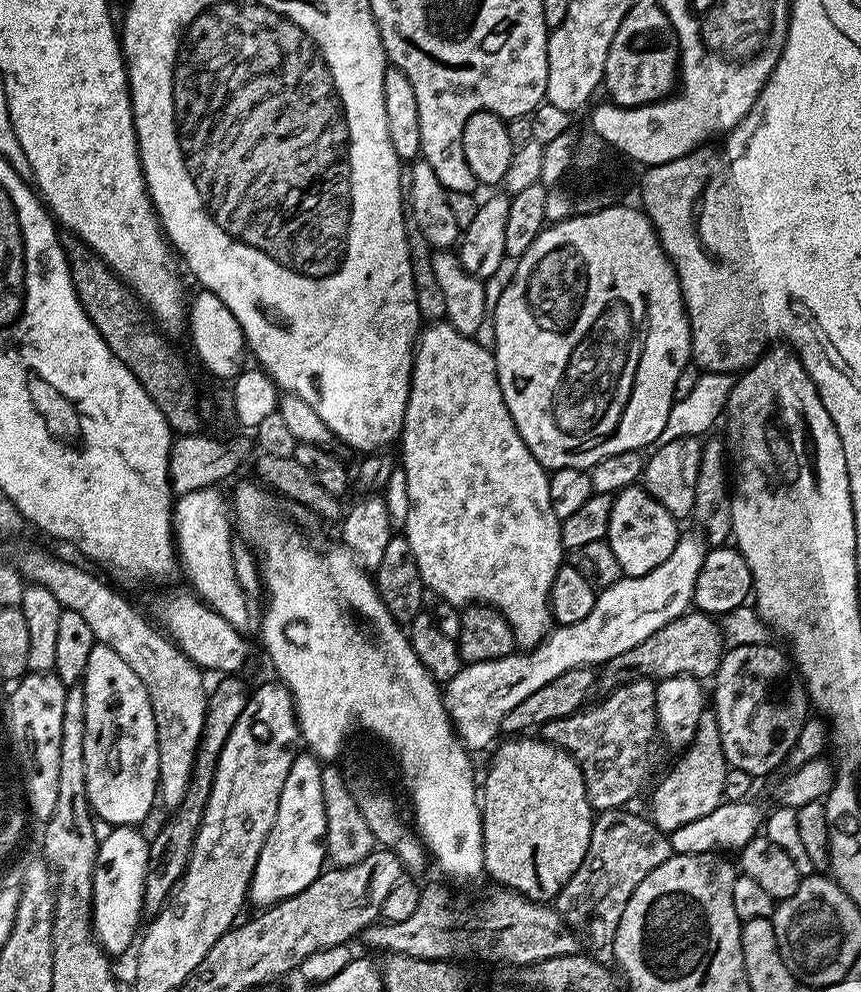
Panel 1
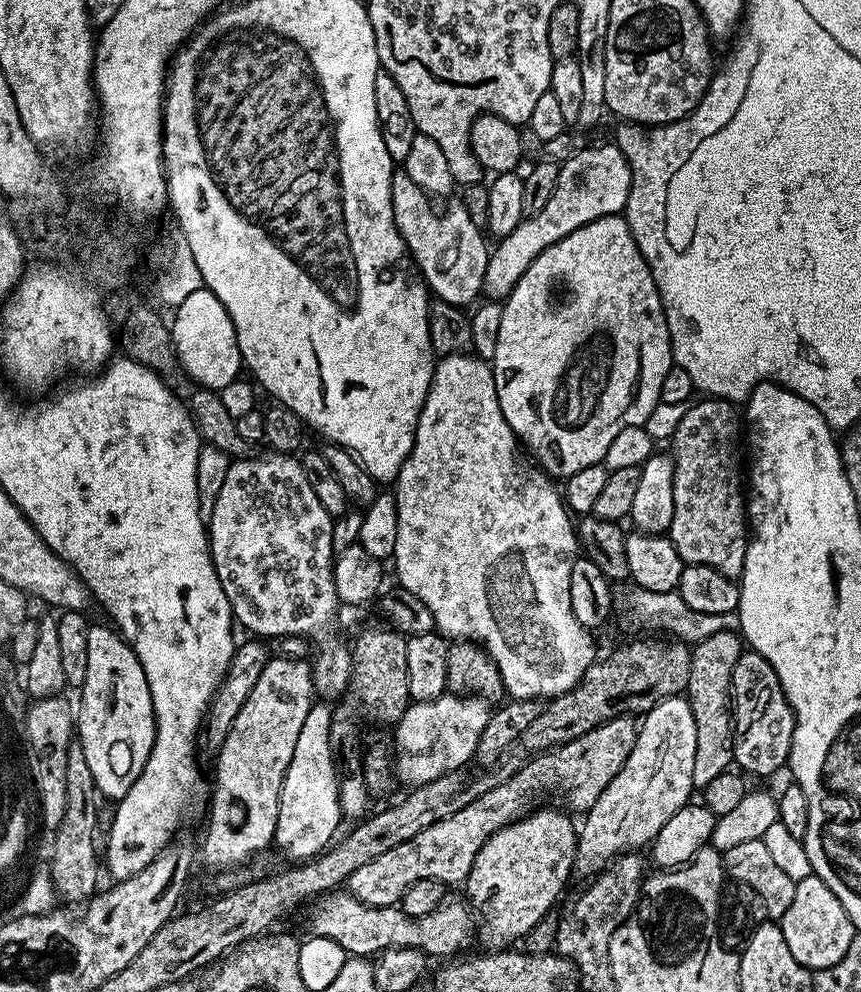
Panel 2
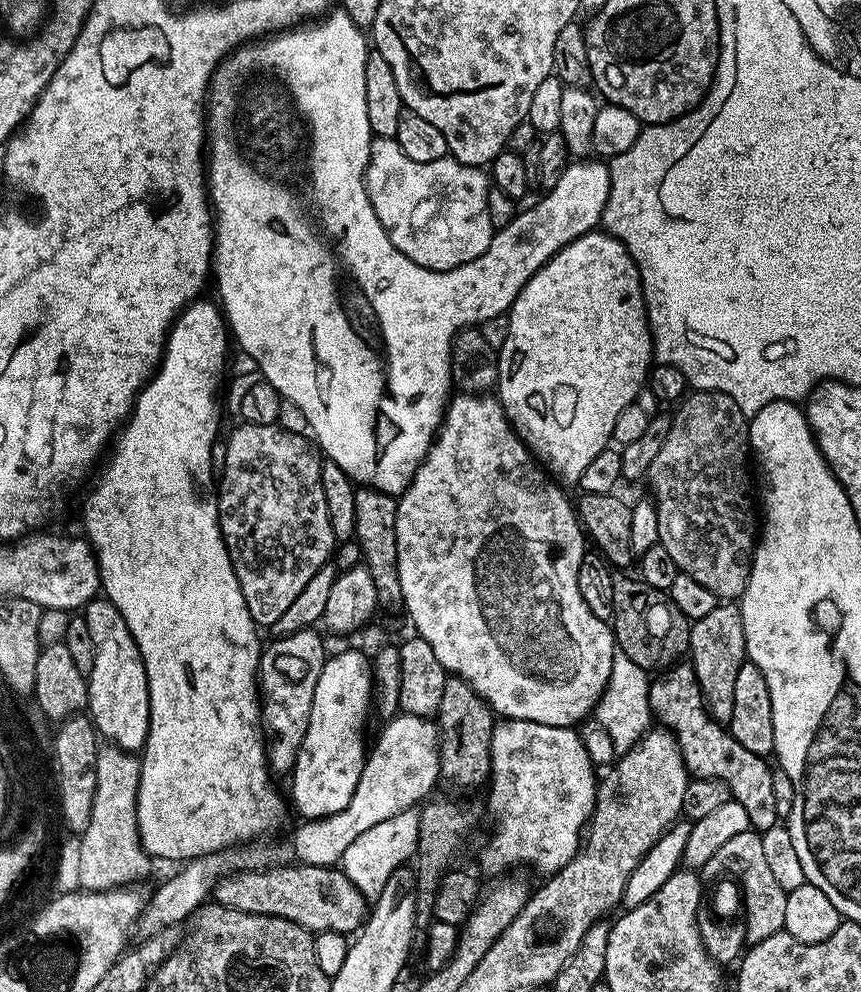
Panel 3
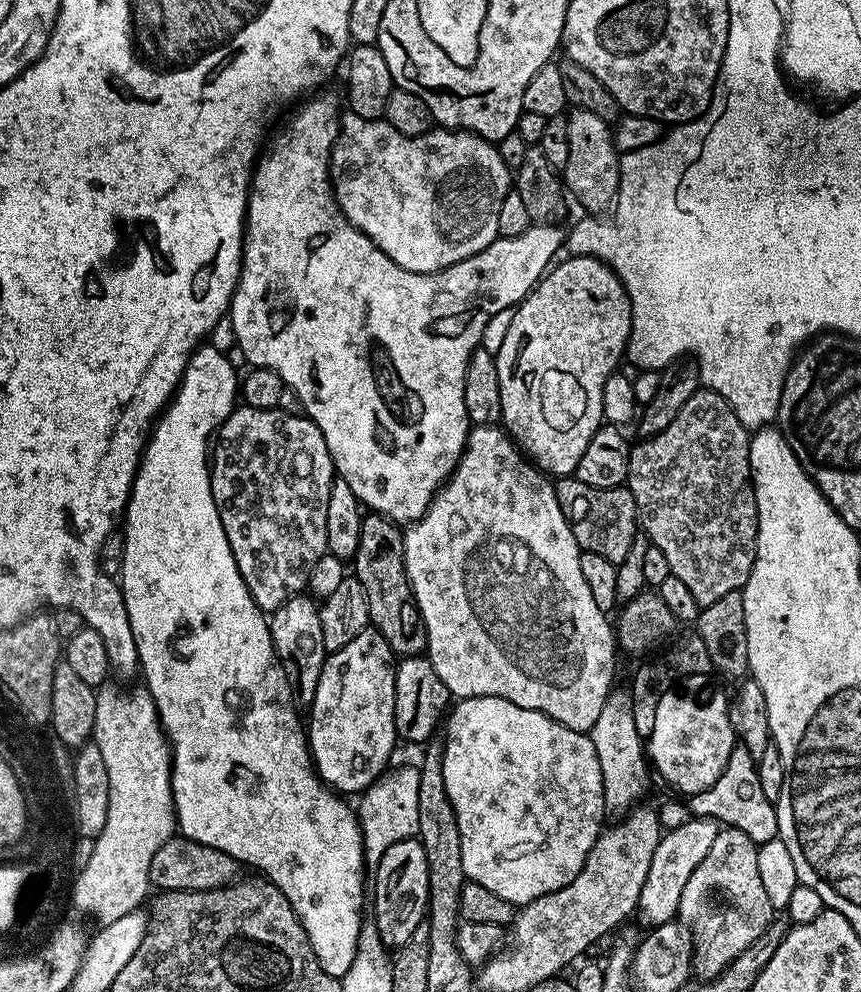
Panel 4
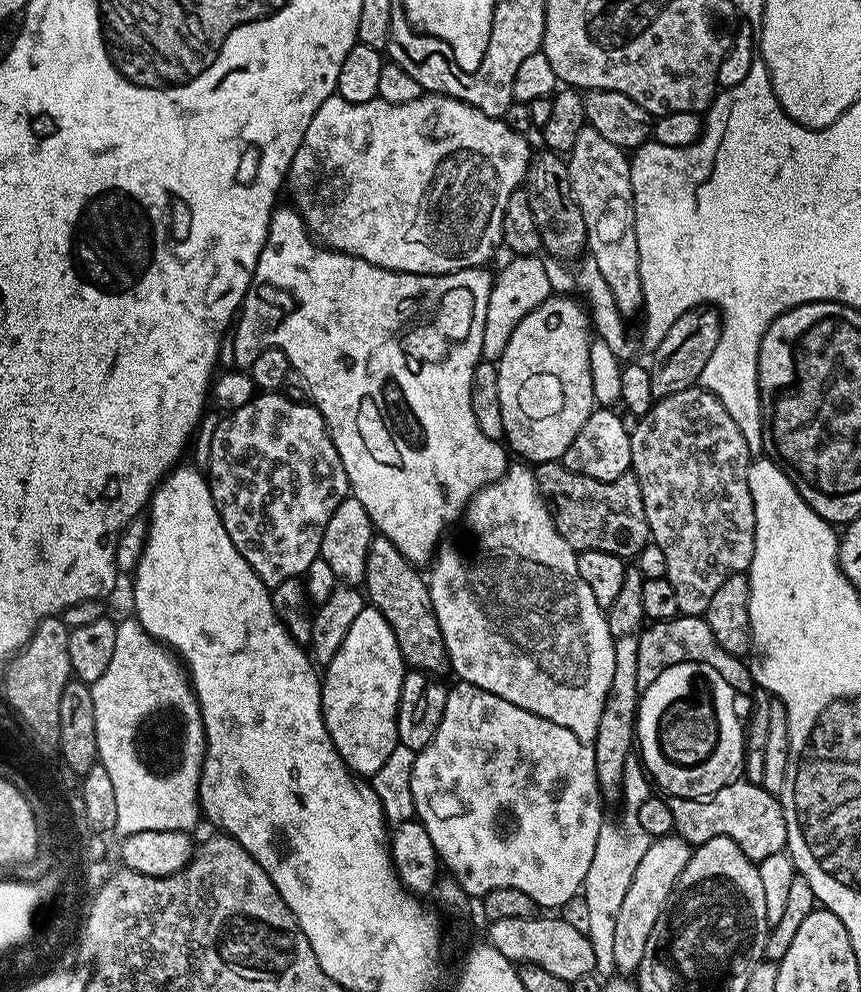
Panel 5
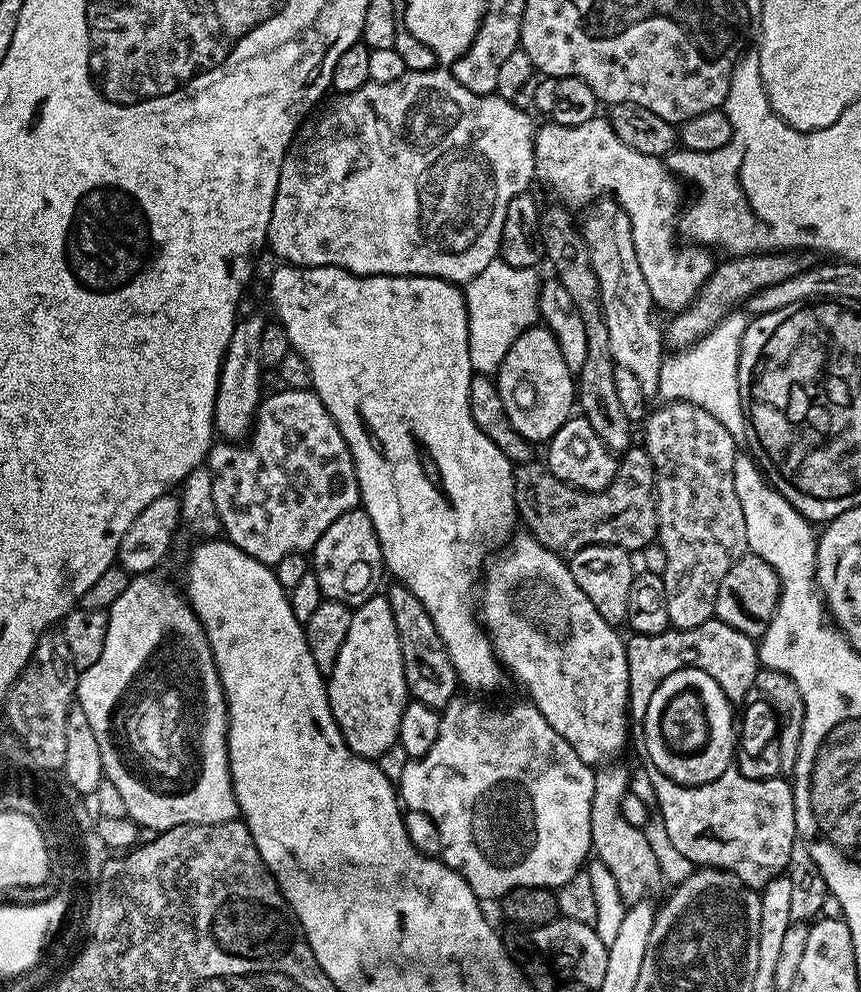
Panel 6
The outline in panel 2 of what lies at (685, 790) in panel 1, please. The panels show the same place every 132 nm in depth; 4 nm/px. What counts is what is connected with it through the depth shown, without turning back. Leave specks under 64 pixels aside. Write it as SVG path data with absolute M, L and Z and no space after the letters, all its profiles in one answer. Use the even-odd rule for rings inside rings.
M732 630L710 634L710 638L702 638L702 642L698 642L692 648L690 682L686 689L686 699L694 714L694 730L698 730L698 746L694 750L693 789L704 789L707 784L714 782L714 778L718 778L718 774L727 772L733 767L734 712L730 707L730 701L734 662L738 662L741 651L741 637Z

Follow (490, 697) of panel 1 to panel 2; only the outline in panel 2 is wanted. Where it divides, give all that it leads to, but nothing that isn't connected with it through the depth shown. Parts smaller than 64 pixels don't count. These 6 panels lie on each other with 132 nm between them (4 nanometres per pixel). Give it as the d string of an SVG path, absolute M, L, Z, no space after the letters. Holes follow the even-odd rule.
M445 694L437 700L417 700L409 703L402 718L396 721L396 756L394 755L394 772L407 786L417 786L442 778L448 772L459 773L467 760L471 761L478 746L478 738L482 738L482 730L486 730L486 722L490 715L490 704L478 696L458 696Z

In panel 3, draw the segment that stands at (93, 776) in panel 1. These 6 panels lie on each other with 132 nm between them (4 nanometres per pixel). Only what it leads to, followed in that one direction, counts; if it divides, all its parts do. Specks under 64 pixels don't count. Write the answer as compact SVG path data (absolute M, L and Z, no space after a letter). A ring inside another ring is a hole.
M97 598L85 604L82 615L86 627L90 629L90 638L94 641L94 666L88 682L87 715L96 726L97 733L104 736L109 745L122 748L126 752L135 753L143 749L148 740L148 719L150 718L150 698L148 697L148 679L142 662L142 654L130 634L130 626L126 626L126 618L107 598Z

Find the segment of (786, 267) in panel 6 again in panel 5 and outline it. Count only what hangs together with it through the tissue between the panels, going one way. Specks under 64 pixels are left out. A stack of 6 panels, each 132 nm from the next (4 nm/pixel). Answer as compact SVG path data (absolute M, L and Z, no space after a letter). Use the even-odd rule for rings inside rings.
M712 306L692 308L674 322L662 342L650 352L650 390L654 390L657 398L678 394L678 390L691 388L699 381L706 362L710 362L710 354L714 354L714 346L718 346L721 323L719 311Z

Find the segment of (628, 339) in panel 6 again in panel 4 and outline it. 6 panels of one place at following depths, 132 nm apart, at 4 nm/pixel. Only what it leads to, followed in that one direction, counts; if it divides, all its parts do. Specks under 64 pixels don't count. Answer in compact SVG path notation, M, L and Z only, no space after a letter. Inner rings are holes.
M573 107L567 113L570 154L562 170L562 180L571 199L581 204L588 214L604 214L616 203L619 192L619 164L621 153L616 151L612 141L613 129L610 124L588 109Z

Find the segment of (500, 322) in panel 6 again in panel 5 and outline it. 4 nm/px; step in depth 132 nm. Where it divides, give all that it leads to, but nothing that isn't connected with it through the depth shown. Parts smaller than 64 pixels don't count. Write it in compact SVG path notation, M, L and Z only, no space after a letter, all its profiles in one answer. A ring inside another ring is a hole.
M520 256L509 261L493 279L490 301L487 303L486 325L483 326L482 358L493 362L504 352L514 326L552 294L543 257Z

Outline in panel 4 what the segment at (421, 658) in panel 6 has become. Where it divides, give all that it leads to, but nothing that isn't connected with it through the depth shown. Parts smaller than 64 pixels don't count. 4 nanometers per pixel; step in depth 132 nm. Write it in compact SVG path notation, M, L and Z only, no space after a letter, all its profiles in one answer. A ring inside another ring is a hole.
M368 514L360 521L358 550L354 557L354 575L366 590L366 606L371 627L386 638L397 657L418 656L427 649L428 635L420 617L404 565L404 533L395 520Z

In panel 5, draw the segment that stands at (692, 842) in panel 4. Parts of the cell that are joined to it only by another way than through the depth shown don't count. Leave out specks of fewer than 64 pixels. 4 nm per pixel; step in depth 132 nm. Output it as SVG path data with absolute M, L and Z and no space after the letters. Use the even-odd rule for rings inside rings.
M675 834L653 839L638 870L634 872L633 881L622 901L618 922L615 925L614 962L620 974L635 973L642 962L642 954L646 954L646 942L650 939L650 930L654 930L654 922L658 922L658 914L668 904L672 892L676 889L682 870L686 870L686 862L690 862L693 845Z

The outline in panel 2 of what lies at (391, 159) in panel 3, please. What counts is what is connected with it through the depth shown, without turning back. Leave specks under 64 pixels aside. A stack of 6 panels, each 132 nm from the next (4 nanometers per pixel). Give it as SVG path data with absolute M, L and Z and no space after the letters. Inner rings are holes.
M393 171L394 222L424 283L439 299L468 306L476 295L484 292L484 275L490 255L490 244L484 241L485 233L481 225L476 224L474 218L470 218L463 203L450 205L441 216L436 216L432 205L434 204L429 195L420 189L405 171Z

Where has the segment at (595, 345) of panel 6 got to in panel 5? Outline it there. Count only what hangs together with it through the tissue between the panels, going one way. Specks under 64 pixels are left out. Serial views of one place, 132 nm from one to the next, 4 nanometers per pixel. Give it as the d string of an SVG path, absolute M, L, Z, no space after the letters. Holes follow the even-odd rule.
M539 150L529 157L524 191L530 200L534 222L537 223L541 249L552 258L561 262L579 259L587 249L586 226L582 212L573 198L569 184L567 161L551 150Z

